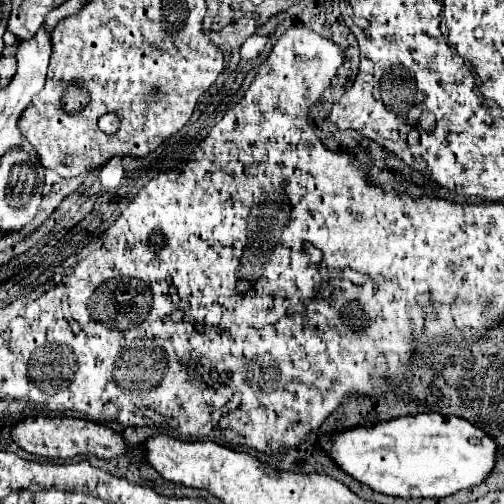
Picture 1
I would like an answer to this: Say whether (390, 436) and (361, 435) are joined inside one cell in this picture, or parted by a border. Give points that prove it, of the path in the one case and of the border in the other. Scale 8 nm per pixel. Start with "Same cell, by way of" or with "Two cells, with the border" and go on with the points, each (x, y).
Same cell, by way of (376, 439)

